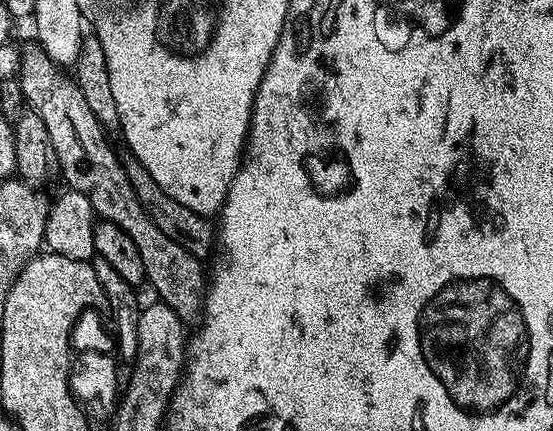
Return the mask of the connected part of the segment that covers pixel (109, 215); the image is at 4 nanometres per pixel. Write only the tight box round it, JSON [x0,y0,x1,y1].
[17,46,209,325]

